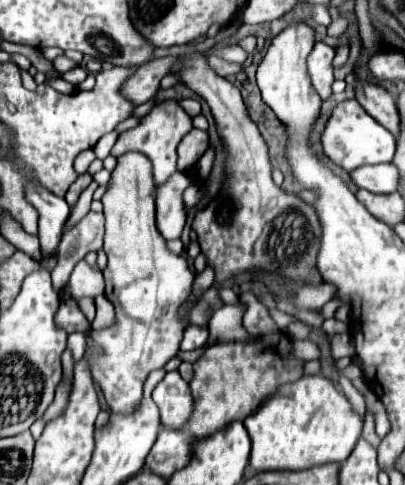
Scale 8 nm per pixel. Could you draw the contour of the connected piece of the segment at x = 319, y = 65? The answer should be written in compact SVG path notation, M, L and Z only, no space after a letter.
M315 42L309 58L307 58L307 72L311 76L311 82L317 90L317 94L327 100L331 96L331 84L333 84L333 56L335 50L327 46L325 42Z

